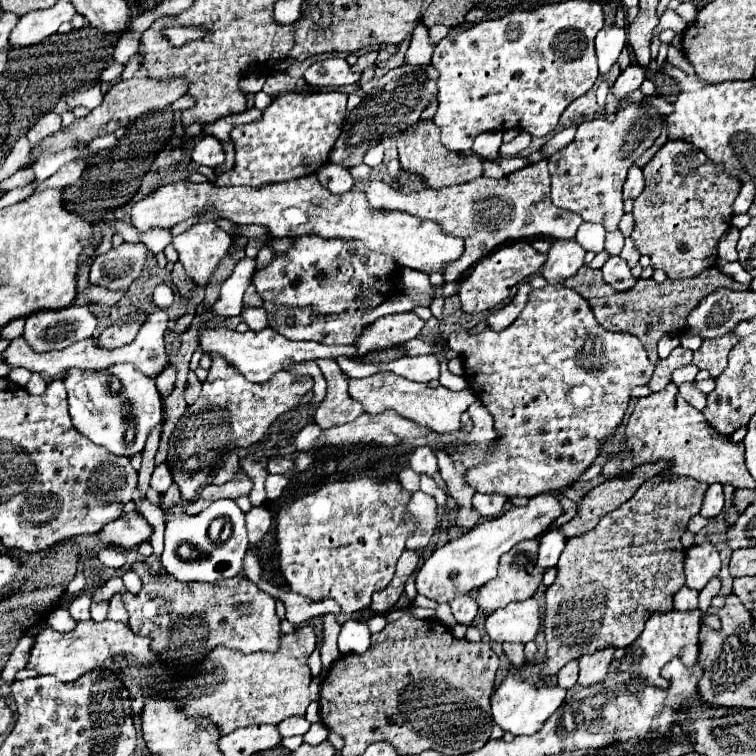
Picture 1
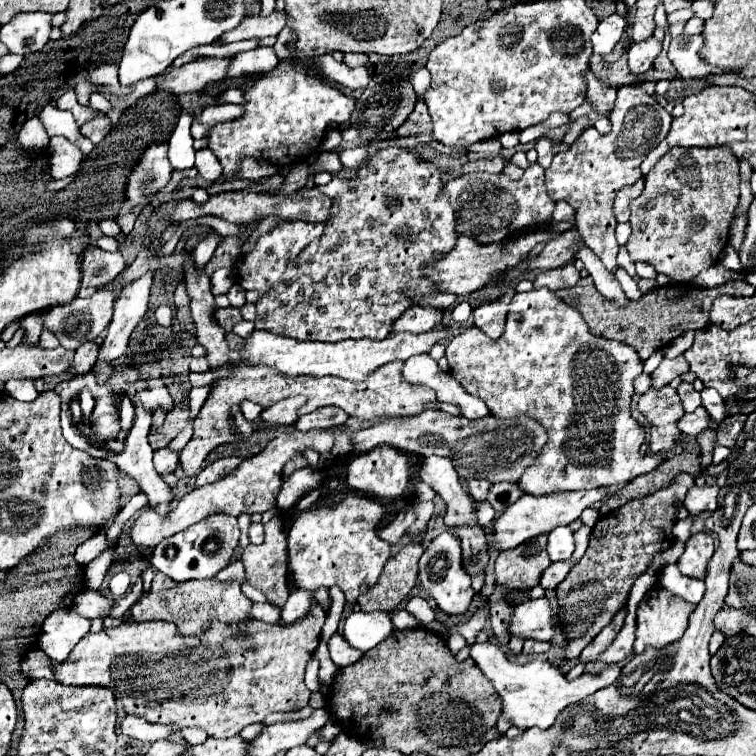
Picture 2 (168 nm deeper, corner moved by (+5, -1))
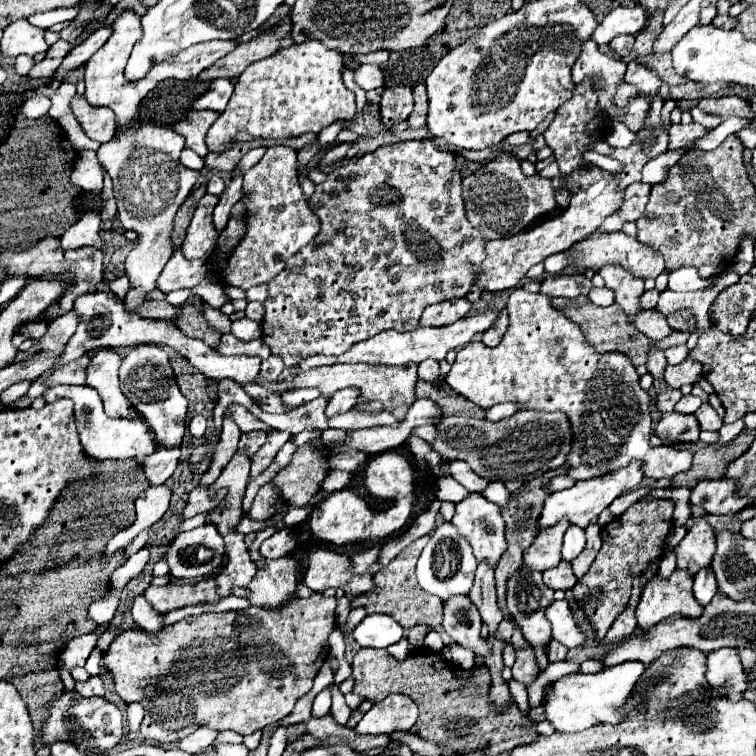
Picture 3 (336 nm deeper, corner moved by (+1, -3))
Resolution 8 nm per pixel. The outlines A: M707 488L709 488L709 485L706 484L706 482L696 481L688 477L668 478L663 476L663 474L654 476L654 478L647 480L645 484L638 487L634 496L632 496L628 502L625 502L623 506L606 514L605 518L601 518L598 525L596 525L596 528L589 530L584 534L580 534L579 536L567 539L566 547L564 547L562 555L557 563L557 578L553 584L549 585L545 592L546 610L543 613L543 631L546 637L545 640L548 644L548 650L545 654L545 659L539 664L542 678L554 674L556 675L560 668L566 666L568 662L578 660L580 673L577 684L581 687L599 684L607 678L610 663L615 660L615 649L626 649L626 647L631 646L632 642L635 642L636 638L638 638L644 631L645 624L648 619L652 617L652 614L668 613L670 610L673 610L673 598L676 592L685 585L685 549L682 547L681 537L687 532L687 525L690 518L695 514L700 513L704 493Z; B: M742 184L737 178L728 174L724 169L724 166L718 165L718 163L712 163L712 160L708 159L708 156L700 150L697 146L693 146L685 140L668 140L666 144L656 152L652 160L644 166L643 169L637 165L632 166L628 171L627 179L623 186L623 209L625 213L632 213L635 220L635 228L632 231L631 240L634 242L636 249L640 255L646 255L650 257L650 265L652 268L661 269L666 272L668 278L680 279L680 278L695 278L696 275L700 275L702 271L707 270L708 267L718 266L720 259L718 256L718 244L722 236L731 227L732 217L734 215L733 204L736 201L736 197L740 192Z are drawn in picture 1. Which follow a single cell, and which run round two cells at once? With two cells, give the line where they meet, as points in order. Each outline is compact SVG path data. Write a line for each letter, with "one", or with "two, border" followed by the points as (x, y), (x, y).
A: two, border (615, 648), (611, 645), (605, 645), (593, 653), (584, 654), (577, 659)
B: two, border (643, 169), (644, 186), (633, 200), (631, 212)

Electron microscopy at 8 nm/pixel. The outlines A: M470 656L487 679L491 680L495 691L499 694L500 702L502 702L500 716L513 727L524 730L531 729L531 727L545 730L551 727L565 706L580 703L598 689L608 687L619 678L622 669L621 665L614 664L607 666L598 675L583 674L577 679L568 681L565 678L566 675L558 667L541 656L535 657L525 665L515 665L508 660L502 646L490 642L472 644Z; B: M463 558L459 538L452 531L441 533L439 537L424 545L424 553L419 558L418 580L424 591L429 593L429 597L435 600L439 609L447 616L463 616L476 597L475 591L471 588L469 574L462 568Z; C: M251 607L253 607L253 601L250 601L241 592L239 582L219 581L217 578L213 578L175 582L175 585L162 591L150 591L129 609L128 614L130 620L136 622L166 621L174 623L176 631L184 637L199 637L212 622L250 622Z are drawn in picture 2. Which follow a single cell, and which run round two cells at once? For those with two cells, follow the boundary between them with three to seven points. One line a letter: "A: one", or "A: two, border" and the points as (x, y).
A: one
B: one
C: one

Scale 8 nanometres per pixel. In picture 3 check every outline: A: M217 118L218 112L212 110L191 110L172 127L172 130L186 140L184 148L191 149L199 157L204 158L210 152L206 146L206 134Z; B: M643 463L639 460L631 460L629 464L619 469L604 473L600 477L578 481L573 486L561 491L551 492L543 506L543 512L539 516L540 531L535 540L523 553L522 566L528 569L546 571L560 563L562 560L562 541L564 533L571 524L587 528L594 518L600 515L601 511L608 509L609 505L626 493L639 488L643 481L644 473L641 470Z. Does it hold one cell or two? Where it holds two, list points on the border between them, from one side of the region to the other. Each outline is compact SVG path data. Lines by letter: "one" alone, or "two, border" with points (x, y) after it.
A: one
B: two, border (571, 523), (564, 518), (540, 530)

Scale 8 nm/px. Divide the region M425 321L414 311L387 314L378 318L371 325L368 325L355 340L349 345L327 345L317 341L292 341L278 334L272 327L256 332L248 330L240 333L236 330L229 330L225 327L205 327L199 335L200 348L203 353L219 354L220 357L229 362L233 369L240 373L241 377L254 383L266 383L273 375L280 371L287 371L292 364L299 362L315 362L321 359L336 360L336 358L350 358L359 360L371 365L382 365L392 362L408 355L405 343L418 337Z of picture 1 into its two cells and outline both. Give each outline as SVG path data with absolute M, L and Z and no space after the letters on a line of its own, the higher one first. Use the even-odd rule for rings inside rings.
M414 311L387 314L368 325L355 340L359 354L370 351L405 345L406 342L418 337L425 321Z
M205 327L199 335L199 344L203 353L219 354L220 357L229 362L229 365L233 366L237 373L240 373L241 377L254 383L266 383L273 378L273 375L280 371L287 371L292 364L299 362L315 362L321 359L335 361L336 358L350 358L350 360L359 360L371 365L382 365L382 363L392 362L408 355L405 345L391 346L391 348L370 351L361 355L355 343L327 345L317 341L292 341L292 339L278 334L278 331L273 330L272 327L266 327L259 332L249 329L244 333L225 327Z

